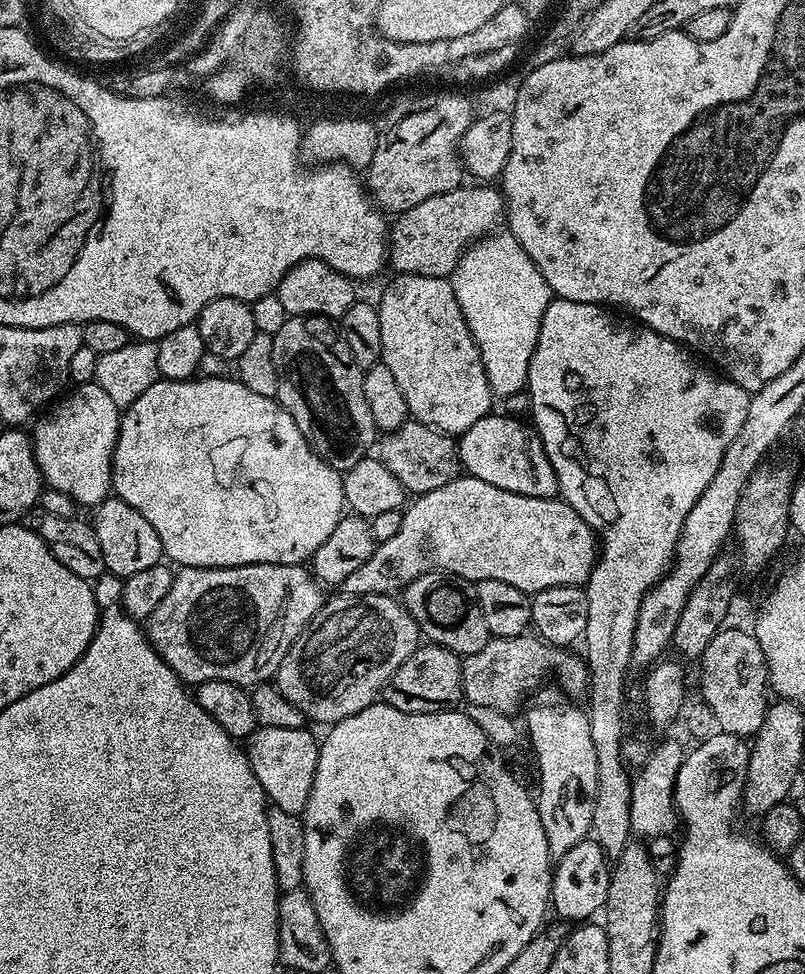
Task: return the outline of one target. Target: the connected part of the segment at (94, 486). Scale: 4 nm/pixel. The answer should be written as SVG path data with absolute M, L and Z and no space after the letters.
M94 382L75 385L74 391L76 393L73 396L65 395L59 402L53 403L31 425L33 426L30 428L32 452L36 455L36 465L40 467L43 483L47 487L49 484L54 491L61 492L62 495L69 496L80 504L95 506L103 502L112 492L112 459L116 449L116 439L120 433L122 409L114 406L114 401L108 397L106 390L102 390L102 386Z

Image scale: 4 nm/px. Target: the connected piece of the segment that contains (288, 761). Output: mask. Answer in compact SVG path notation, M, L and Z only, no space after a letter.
M257 727L246 740L250 770L254 770L254 778L258 778L264 795L275 807L295 814L303 813L306 802L310 798L314 770L318 766L320 746L317 737L312 737L308 731L307 727Z

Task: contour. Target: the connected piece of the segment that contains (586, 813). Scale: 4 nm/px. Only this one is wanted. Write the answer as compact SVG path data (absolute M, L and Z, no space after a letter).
M536 704L528 712L528 740L540 775L540 793L534 796L536 809L542 818L542 830L546 830L546 846L553 861L558 861L566 850L589 839L592 830L594 798L600 783L587 711L572 704Z

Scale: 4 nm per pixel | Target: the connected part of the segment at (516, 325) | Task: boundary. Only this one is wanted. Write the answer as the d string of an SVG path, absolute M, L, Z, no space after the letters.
M500 235L485 236L484 239L471 244L462 254L450 279L454 298L458 298L458 306L462 310L462 318L466 318L466 326L480 351L486 378L490 382L493 393L503 398L525 391L530 358L536 349L542 326L542 314L546 314L546 306L554 297L546 278L542 278L538 266L534 266L530 254L522 250L522 246L512 235Z

